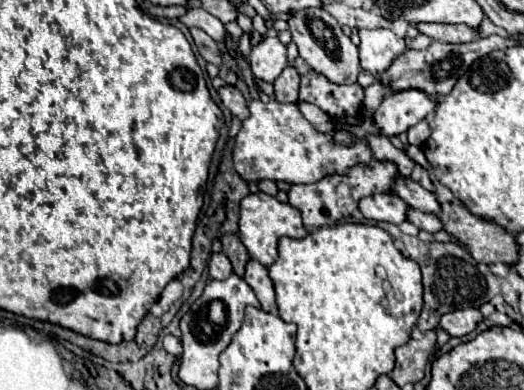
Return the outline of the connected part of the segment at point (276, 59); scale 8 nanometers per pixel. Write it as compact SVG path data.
M265 37L259 45L253 47L249 59L253 75L269 83L273 83L289 65L287 47L279 41L279 37Z

